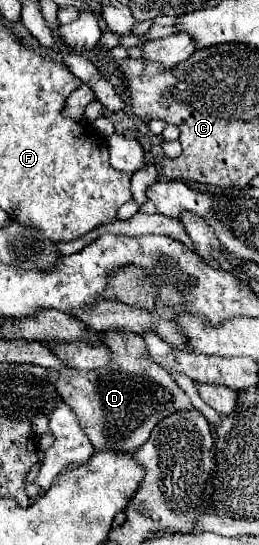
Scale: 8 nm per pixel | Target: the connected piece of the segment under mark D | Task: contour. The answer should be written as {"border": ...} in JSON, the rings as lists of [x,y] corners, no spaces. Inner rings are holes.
{"border":[[[103,331],[105,343],[113,351],[113,365],[105,369],[79,371],[61,369],[53,381],[63,401],[75,411],[83,433],[97,453],[133,453],[147,439],[153,427],[173,411],[191,411],[193,405],[171,375],[149,361],[141,335],[131,331]]]}

